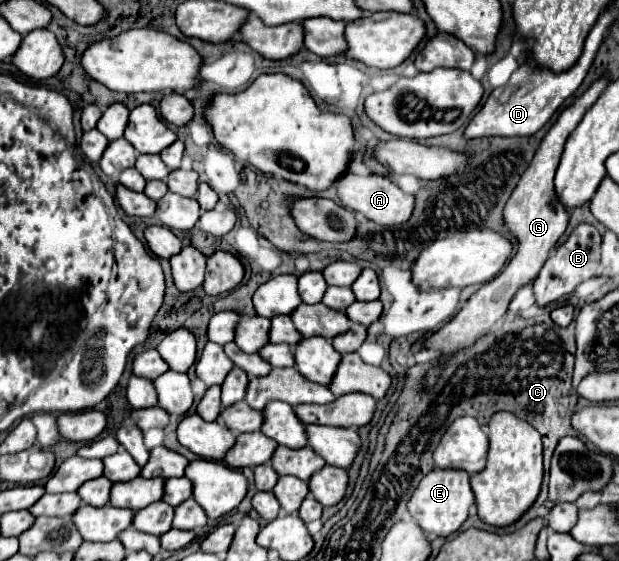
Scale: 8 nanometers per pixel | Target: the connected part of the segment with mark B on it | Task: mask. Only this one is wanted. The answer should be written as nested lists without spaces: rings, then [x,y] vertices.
[[[579,224],[571,232],[571,236],[561,246],[557,246],[555,254],[545,262],[543,270],[535,278],[533,294],[535,294],[537,306],[547,306],[547,304],[559,300],[561,296],[571,294],[583,280],[597,276],[599,256],[601,256],[601,234],[599,234],[599,230],[591,224]]]

